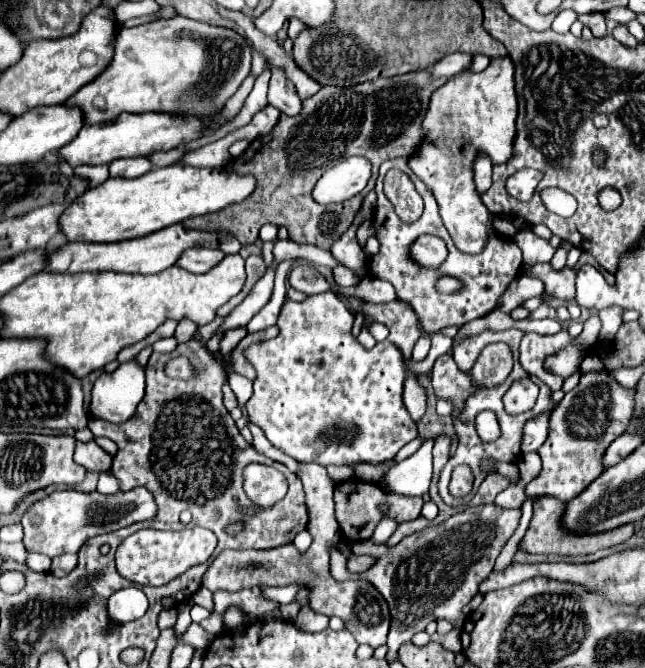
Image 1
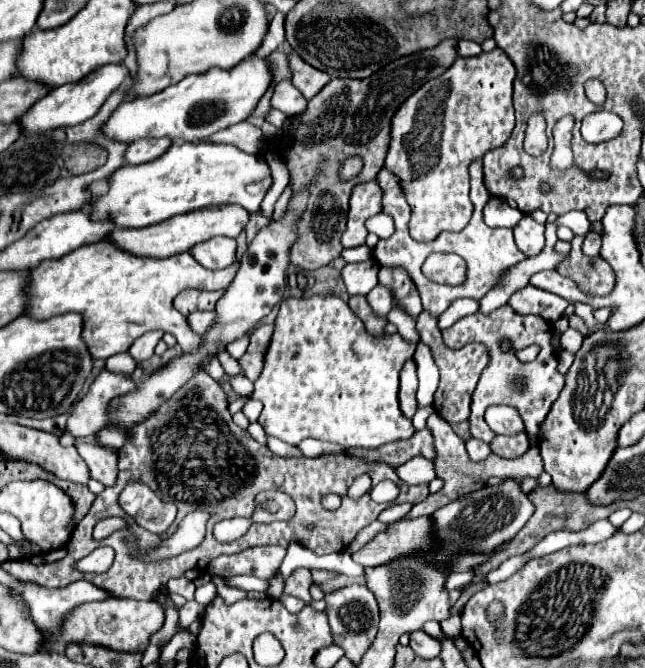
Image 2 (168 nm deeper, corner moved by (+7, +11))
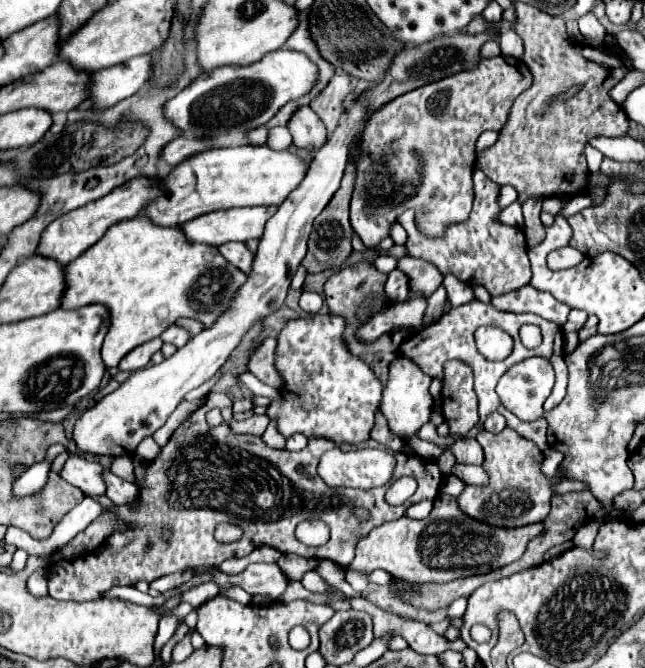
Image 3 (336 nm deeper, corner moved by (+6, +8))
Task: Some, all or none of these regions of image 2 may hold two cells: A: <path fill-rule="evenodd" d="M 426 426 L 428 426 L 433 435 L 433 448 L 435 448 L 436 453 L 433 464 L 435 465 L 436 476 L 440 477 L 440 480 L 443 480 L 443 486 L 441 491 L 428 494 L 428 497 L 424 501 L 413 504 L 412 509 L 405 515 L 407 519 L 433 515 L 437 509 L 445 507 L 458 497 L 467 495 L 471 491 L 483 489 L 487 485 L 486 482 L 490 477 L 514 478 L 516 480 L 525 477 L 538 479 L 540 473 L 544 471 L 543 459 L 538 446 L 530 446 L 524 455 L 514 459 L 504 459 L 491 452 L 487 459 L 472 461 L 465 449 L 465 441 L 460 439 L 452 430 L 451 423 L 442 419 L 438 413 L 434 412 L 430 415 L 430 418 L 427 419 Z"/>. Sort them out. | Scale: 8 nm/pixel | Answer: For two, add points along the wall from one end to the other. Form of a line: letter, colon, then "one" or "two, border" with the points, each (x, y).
A: one

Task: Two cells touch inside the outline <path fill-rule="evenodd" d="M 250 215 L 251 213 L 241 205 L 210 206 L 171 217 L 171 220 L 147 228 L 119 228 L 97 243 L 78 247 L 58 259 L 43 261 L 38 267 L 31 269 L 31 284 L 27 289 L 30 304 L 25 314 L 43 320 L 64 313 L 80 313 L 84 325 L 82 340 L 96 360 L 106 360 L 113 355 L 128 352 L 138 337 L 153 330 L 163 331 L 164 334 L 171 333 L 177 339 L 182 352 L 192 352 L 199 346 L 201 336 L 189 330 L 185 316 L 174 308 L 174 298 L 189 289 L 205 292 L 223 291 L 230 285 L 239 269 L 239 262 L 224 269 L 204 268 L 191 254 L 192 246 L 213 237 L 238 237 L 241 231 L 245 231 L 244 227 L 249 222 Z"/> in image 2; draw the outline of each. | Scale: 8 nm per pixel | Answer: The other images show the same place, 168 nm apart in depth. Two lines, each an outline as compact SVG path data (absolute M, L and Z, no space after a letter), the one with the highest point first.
M227 204L210 206L208 208L192 211L191 213L171 217L171 220L140 229L119 228L108 234L107 238L115 241L116 245L129 253L148 257L165 258L177 253L186 252L200 242L208 241L213 237L236 238L241 231L245 231L251 213L241 205Z
M103 238L97 243L78 247L64 257L43 261L38 267L31 269L31 284L27 289L30 304L25 314L43 320L64 313L80 313L84 325L82 340L96 360L106 360L113 355L128 352L138 337L153 330L163 331L164 334L171 333L177 339L182 352L192 352L199 346L201 336L189 330L185 316L174 308L174 298L189 289L205 292L223 291L230 285L238 269L239 262L224 269L204 268L196 261L191 250L165 258L136 255L116 245L115 241Z

